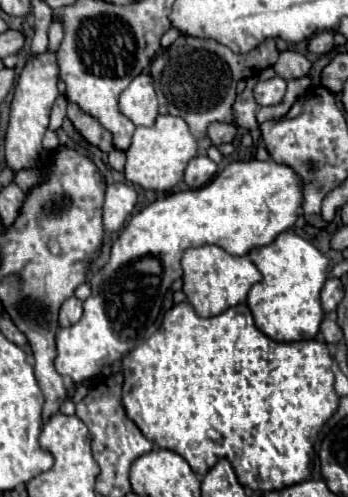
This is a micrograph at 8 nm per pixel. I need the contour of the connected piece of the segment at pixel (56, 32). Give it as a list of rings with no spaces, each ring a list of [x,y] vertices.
[[[57,20],[49,28],[49,50],[55,50],[63,40],[63,22]]]

